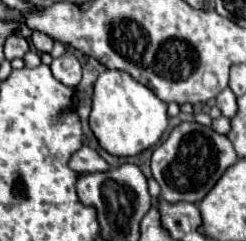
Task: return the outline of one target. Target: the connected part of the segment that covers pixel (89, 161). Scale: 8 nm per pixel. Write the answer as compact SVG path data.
M83 146L81 150L77 150L73 154L69 166L77 174L93 174L93 172L107 172L109 170L109 164L89 146Z

